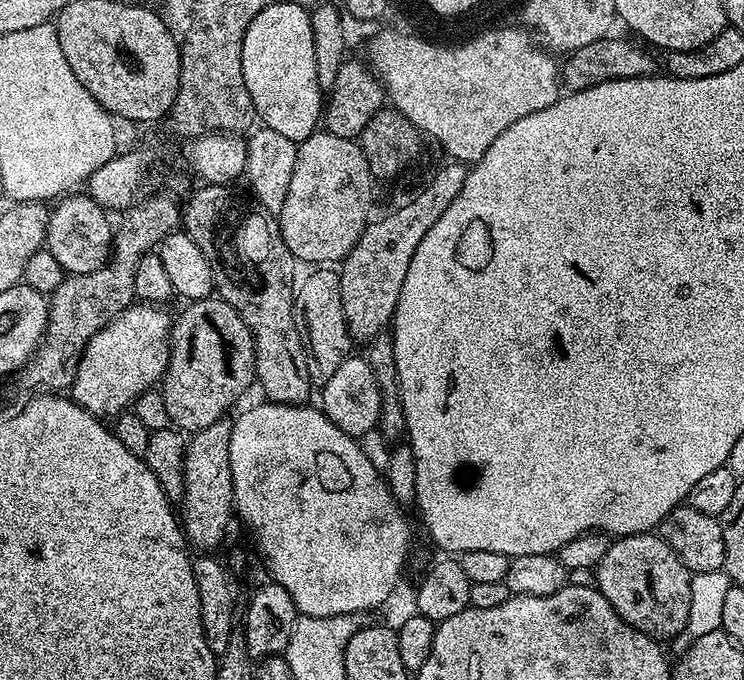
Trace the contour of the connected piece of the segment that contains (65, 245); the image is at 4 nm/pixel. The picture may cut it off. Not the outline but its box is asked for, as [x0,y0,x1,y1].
[46,192,113,275]

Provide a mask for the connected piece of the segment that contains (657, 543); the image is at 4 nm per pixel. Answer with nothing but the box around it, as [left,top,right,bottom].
[594,532,693,642]

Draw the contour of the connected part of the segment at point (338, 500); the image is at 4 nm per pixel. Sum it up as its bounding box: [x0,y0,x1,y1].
[230,402,412,614]

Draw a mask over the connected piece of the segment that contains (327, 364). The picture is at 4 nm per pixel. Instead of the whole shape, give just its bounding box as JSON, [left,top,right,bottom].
[293,266,354,382]

